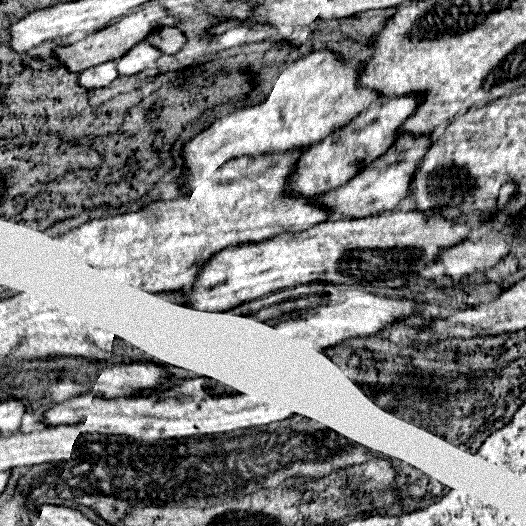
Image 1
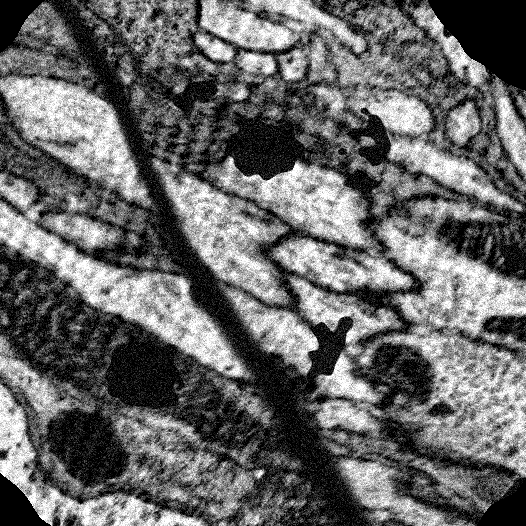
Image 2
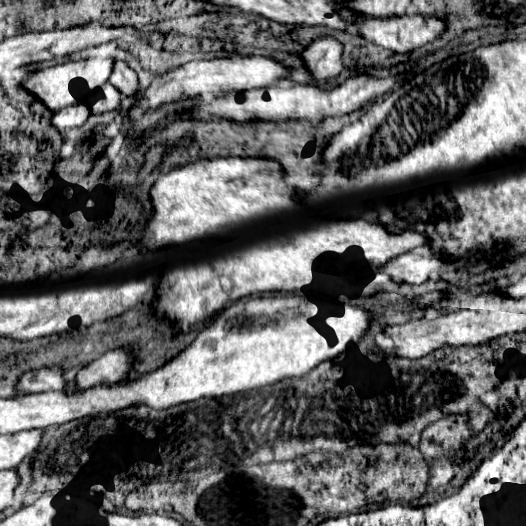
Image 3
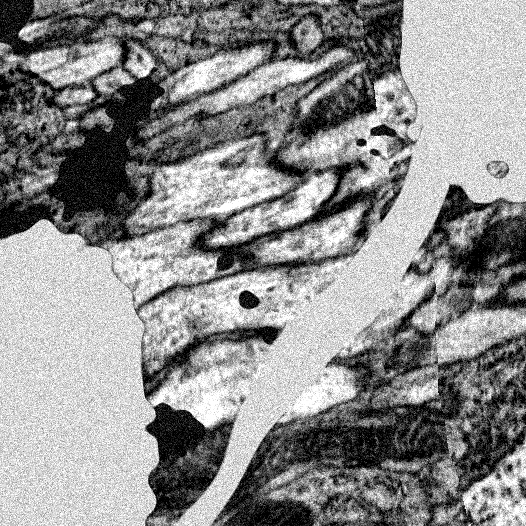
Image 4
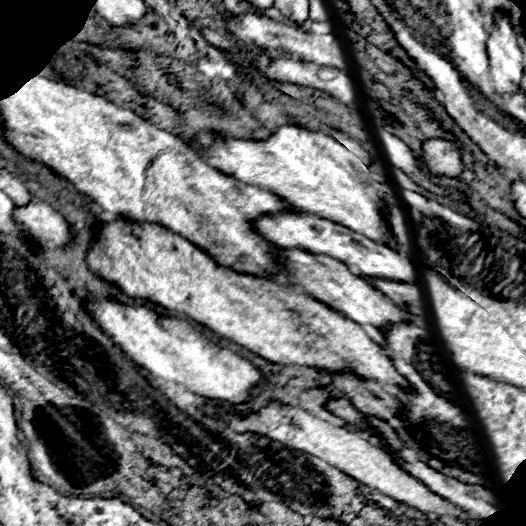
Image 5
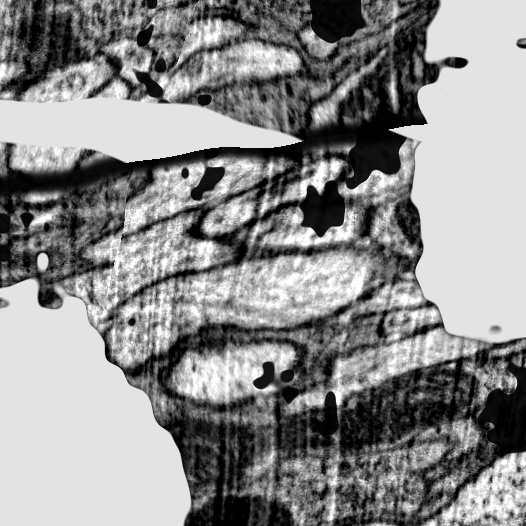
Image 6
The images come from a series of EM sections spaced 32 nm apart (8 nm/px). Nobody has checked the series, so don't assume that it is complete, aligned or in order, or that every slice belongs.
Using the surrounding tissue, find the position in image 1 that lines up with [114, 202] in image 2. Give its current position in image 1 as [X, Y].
[84, 372]

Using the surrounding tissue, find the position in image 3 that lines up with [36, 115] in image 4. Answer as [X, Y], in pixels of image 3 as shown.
[31, 141]

